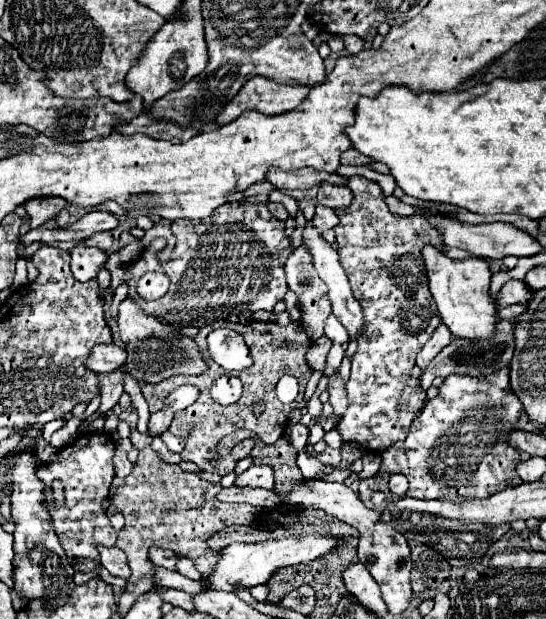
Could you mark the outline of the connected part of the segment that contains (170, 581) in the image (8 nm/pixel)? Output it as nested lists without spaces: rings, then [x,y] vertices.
[[[155,569],[155,585],[165,585],[165,587],[173,587],[173,589],[181,589],[187,593],[197,593],[201,589],[207,587],[207,579],[199,579],[199,581],[191,581],[187,577],[183,577],[177,571],[171,569]]]

